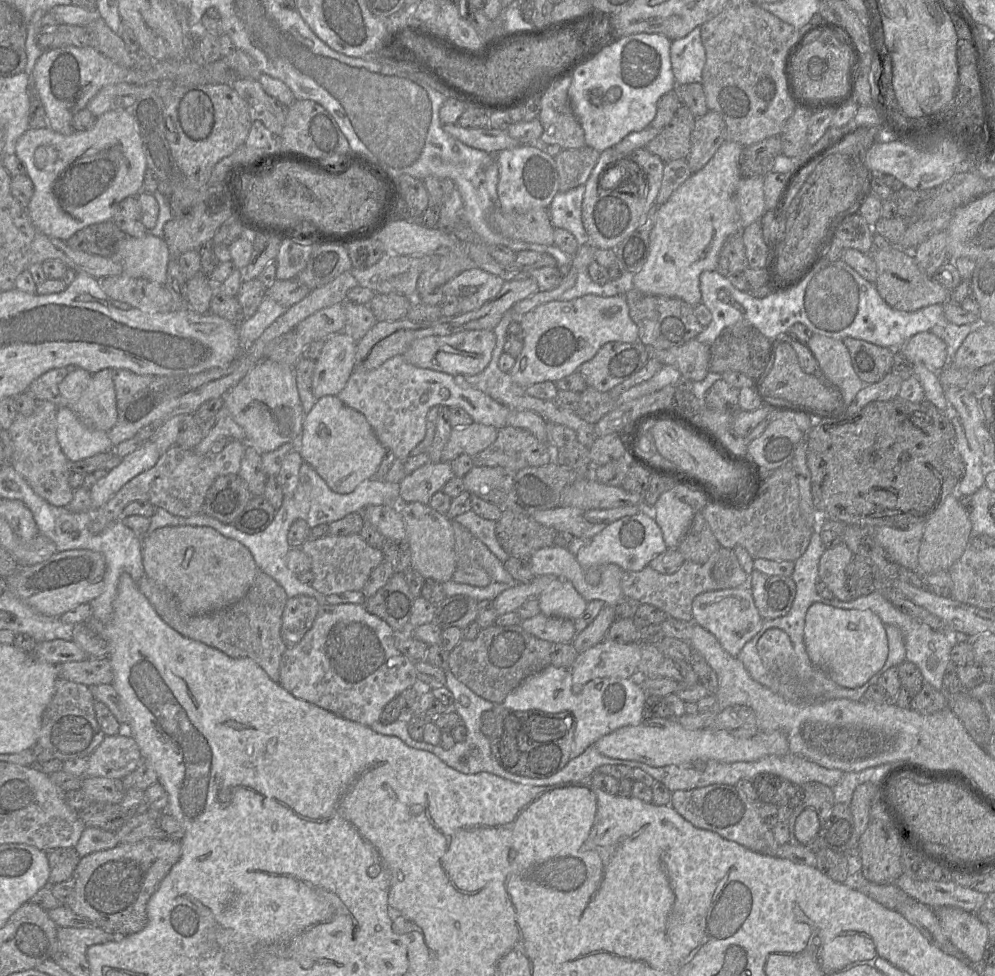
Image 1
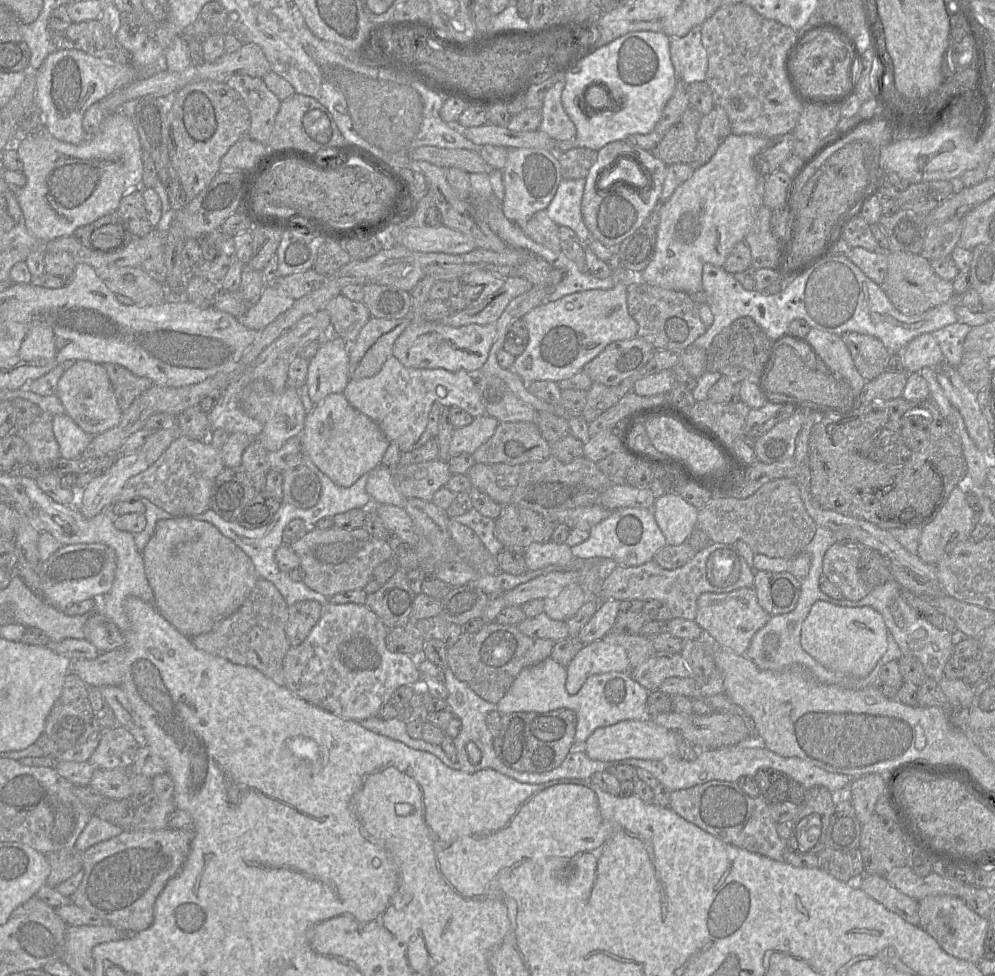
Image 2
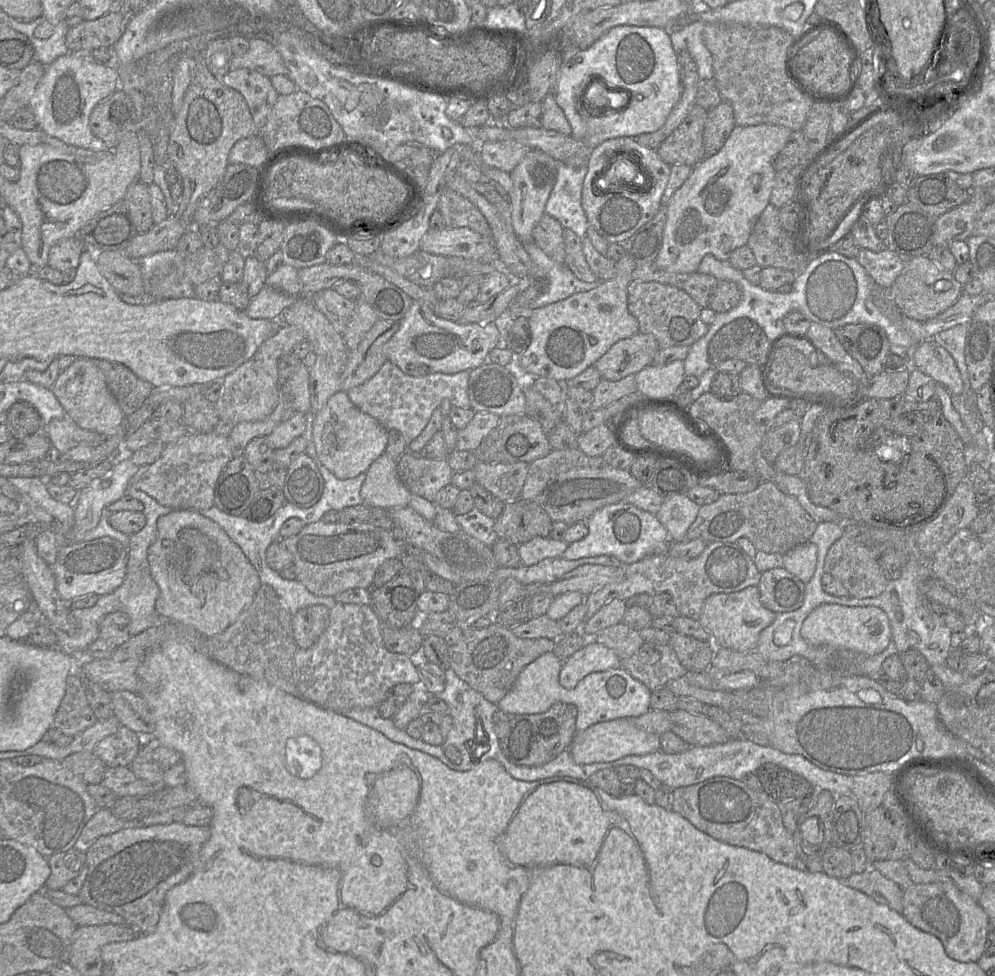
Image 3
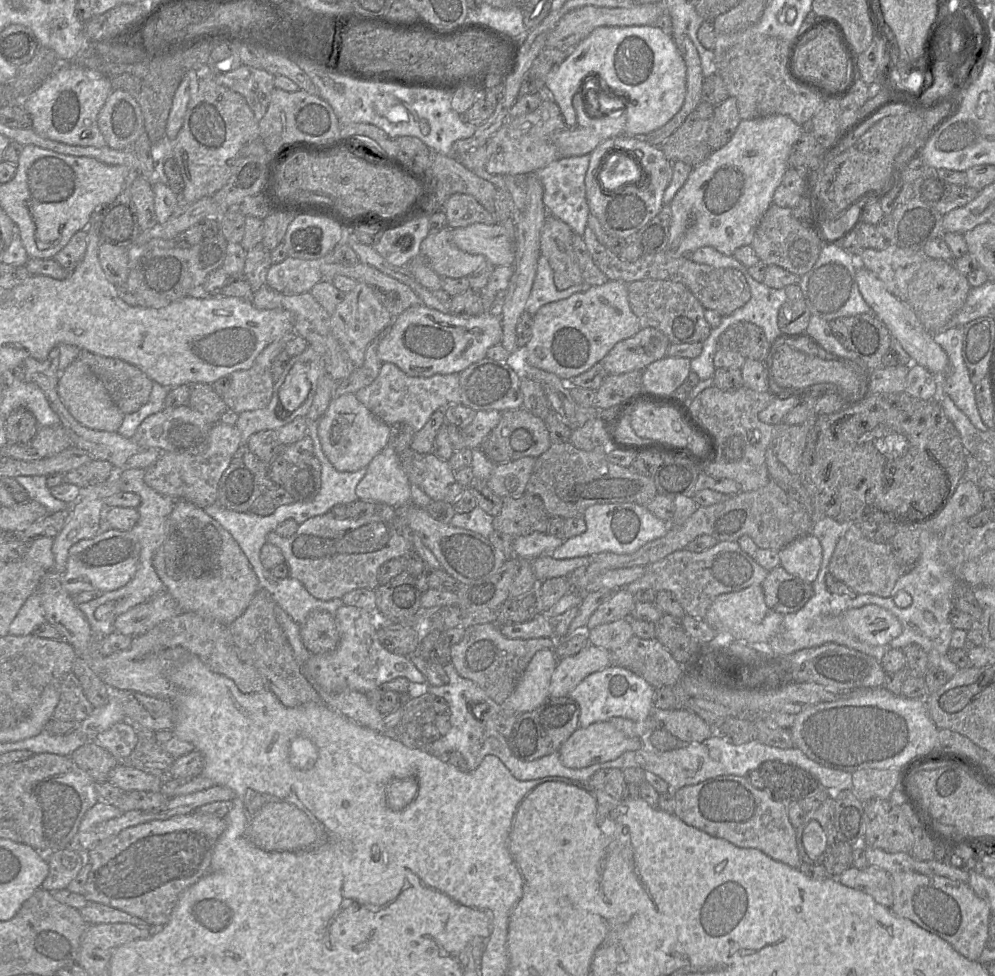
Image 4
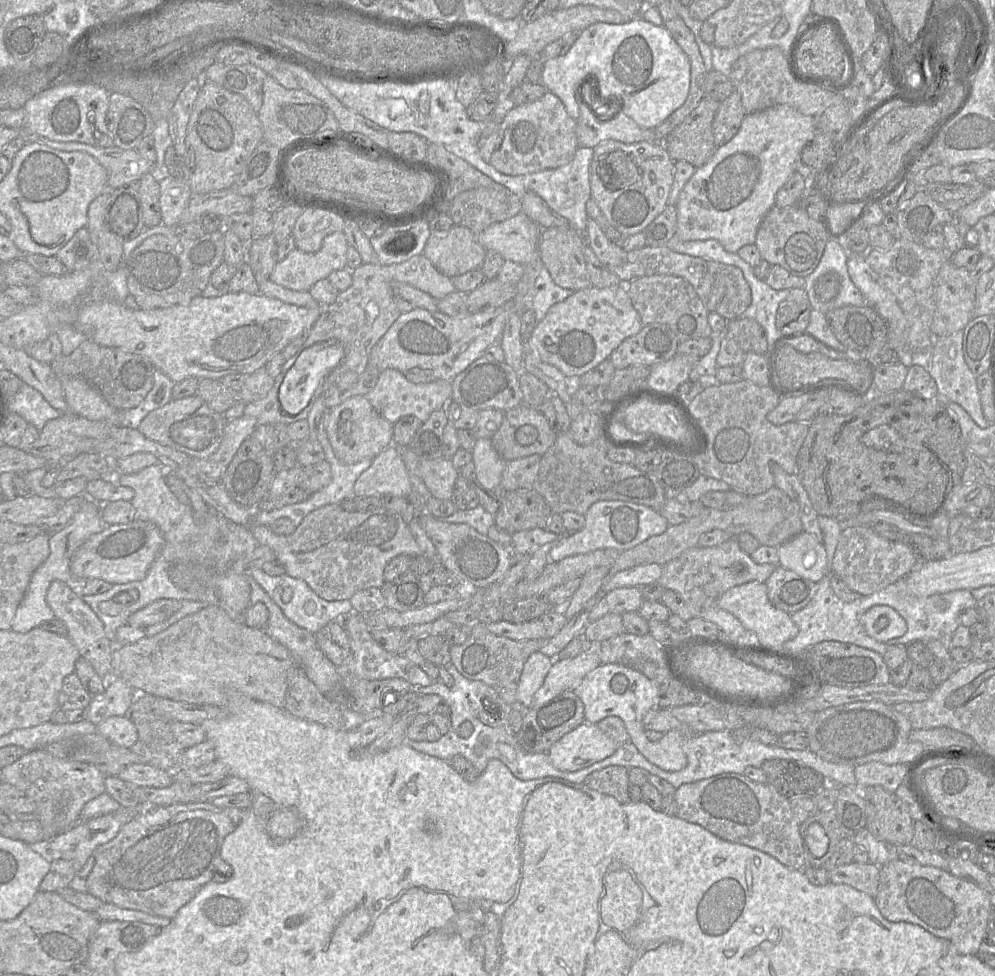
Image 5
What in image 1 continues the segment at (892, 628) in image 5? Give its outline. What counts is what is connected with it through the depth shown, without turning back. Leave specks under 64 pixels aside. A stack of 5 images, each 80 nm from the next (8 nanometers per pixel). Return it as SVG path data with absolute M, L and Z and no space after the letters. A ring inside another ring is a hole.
M817 602L806 613L805 649L813 665L825 671L836 684L859 688L883 667L887 659L885 626L881 618L869 609L843 609Z

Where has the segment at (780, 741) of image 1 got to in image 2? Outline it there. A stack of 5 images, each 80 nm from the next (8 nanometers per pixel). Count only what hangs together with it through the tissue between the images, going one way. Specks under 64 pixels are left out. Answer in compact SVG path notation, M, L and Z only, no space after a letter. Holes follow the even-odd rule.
M650 718L643 720L624 720L606 727L597 728L585 741L583 751L592 760L612 762L628 758L660 760L668 756L677 756L679 732L671 731L654 723Z

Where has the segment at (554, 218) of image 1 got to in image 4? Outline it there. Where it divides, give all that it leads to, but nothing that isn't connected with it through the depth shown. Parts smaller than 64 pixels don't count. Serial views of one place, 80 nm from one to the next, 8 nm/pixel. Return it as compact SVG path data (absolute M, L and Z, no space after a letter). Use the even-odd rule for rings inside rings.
M589 154L559 158L533 173L543 186L543 203L548 214L566 223L574 234L581 237L587 227L588 215L590 214L584 183L589 161Z

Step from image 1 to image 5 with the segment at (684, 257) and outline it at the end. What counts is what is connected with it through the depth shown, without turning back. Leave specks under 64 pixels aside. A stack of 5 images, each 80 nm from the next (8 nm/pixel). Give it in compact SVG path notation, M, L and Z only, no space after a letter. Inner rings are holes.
M775 105L746 114L735 136L717 147L712 157L686 183L676 203L677 229L675 236L682 241L717 240L730 253L754 244L758 228L775 205L777 192L797 171L803 148L815 135L816 118L801 114L788 105Z

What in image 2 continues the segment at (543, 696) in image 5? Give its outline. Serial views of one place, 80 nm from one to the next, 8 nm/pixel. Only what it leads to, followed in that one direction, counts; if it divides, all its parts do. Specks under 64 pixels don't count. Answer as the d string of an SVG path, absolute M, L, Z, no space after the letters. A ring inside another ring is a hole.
M603 639L586 644L566 666L565 688L570 695L579 692L590 676L631 670L625 649Z

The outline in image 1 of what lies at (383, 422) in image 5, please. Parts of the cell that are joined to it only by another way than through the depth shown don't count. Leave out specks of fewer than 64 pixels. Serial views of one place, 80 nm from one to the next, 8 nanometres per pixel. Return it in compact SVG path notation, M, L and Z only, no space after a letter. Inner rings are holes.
M336 395L319 398L305 415L297 450L304 462L312 466L331 490L351 493L364 480L374 478L387 453L366 417L344 404Z

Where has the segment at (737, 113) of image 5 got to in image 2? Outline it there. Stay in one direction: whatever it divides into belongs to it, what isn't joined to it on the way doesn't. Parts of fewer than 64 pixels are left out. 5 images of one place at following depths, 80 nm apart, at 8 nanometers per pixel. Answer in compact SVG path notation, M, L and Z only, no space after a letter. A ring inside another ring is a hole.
M715 106L708 114L703 115L699 122L693 164L707 163L729 134L731 128L727 113L721 106Z

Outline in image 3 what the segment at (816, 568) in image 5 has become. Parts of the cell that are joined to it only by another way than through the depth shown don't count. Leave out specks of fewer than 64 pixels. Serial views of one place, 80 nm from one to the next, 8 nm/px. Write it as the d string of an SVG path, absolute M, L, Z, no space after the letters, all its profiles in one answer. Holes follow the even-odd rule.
M808 541L783 554L783 567L807 583L812 578L817 563L817 546Z

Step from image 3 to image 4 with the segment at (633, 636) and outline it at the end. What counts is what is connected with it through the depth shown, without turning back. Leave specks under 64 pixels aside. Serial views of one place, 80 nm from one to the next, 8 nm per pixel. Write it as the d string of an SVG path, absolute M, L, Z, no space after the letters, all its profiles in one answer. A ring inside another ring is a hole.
M629 619L601 624L585 632L590 644L609 651L622 646L634 636Z

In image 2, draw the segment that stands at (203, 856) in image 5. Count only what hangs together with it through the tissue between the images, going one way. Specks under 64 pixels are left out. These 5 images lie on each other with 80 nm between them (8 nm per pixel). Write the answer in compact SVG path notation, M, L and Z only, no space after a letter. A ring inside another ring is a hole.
M166 828L157 831L125 829L118 836L89 847L83 854L83 879L70 896L71 903L93 912L127 933L139 933L154 921L155 902L170 879L182 869L191 848L195 832Z

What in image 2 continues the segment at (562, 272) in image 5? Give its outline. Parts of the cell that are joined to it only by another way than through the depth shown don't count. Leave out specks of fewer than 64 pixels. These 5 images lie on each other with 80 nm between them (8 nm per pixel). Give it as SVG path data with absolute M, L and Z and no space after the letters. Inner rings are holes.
M546 209L534 213L524 225L519 225L519 227L536 243L553 252L561 251L559 226L549 218Z

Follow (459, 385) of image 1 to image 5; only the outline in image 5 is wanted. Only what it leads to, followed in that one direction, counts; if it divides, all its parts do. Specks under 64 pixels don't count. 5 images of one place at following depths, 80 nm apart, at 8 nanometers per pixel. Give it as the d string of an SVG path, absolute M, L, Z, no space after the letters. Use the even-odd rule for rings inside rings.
M387 368L379 373L374 388L365 395L372 407L389 423L394 424L404 416L414 416L421 423L438 409L444 409L452 397L450 381L437 380L429 383L413 383L399 370Z

